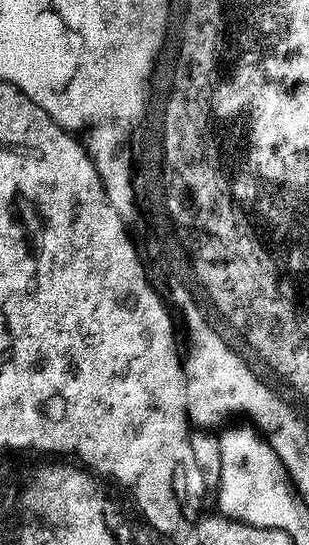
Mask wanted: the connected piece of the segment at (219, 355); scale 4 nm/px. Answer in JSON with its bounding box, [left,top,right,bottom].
[167,293,285,427]

